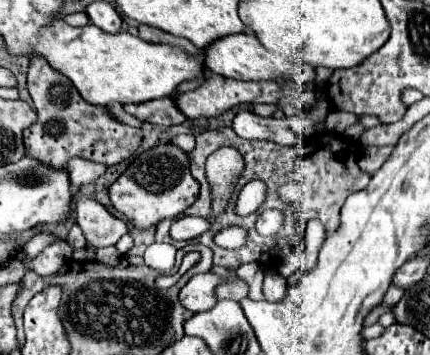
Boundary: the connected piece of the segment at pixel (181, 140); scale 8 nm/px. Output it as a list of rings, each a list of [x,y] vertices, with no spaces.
[[[179,135],[173,139],[173,145],[183,149],[185,153],[191,153],[195,149],[195,137],[193,135]]]

